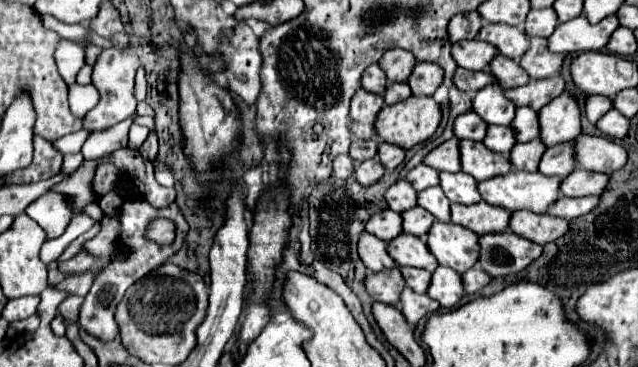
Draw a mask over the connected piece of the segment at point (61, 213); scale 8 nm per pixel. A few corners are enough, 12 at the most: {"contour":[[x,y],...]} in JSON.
{"contour":[[47,191],[25,213],[59,237],[73,217],[65,197]]}

